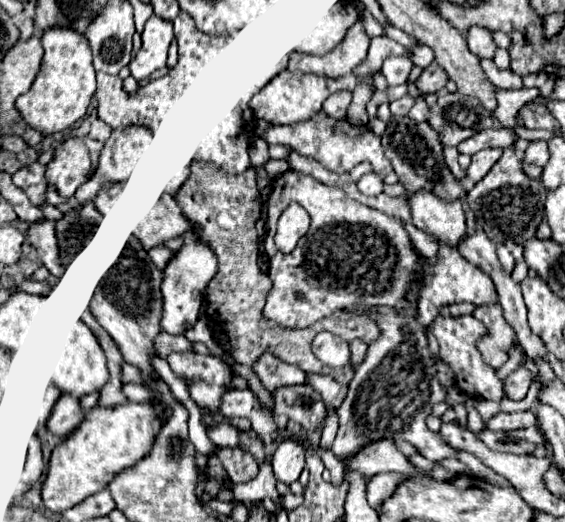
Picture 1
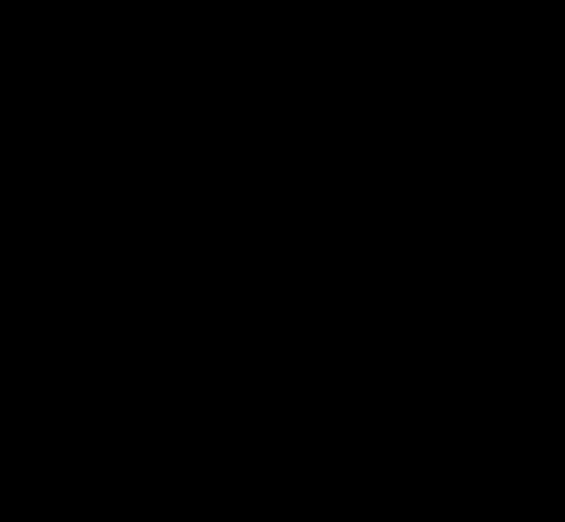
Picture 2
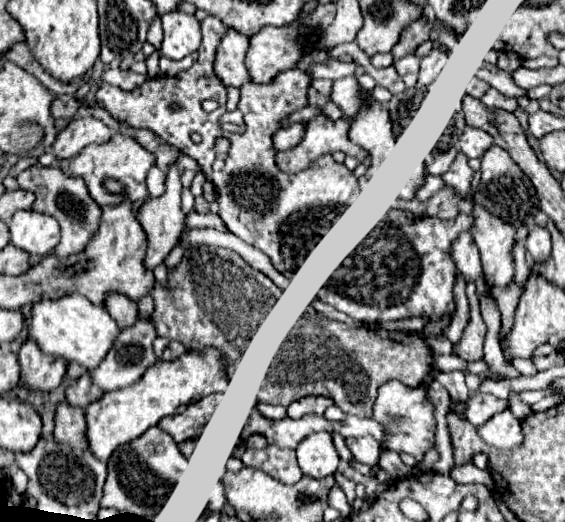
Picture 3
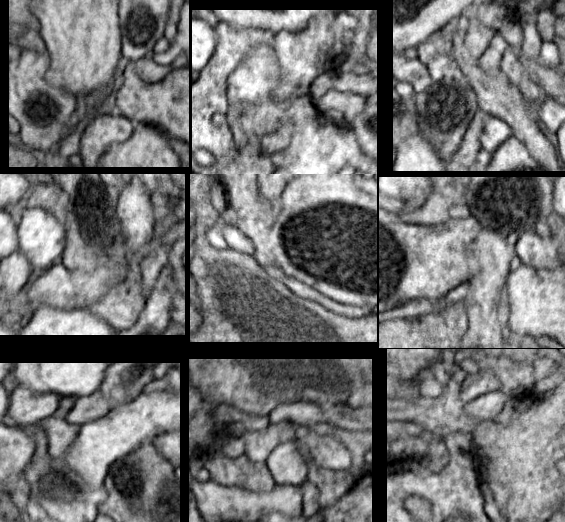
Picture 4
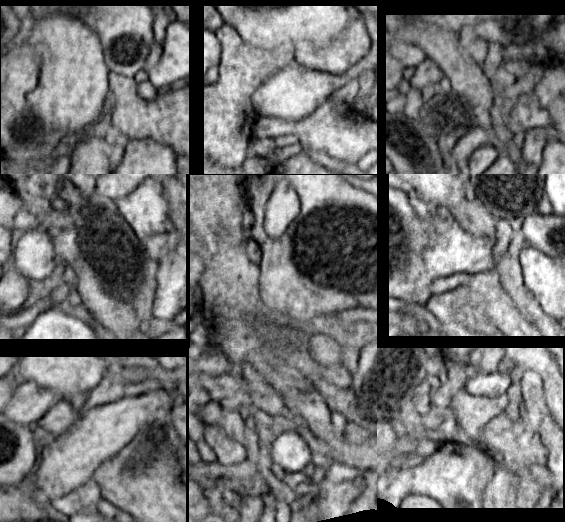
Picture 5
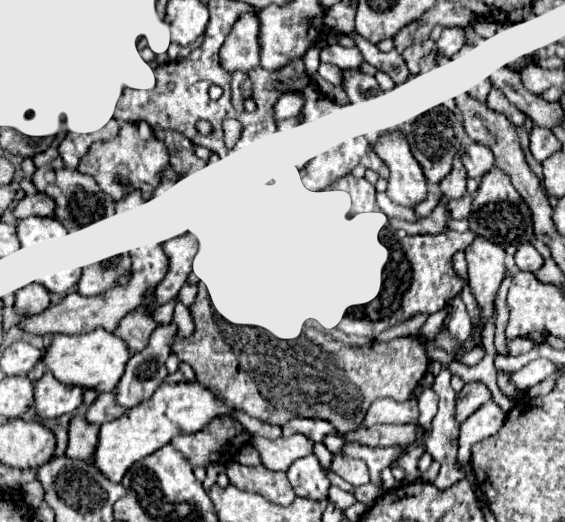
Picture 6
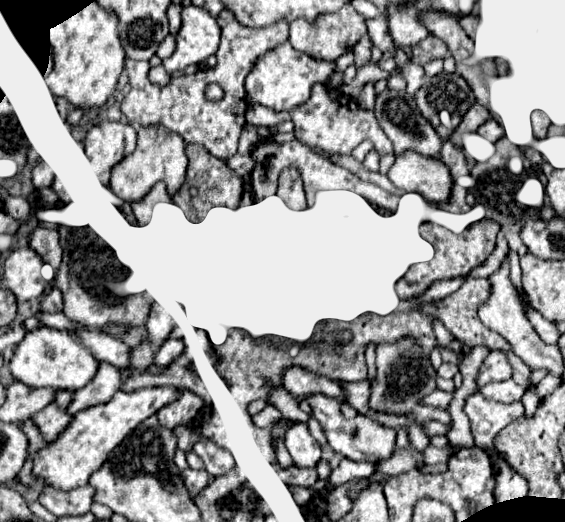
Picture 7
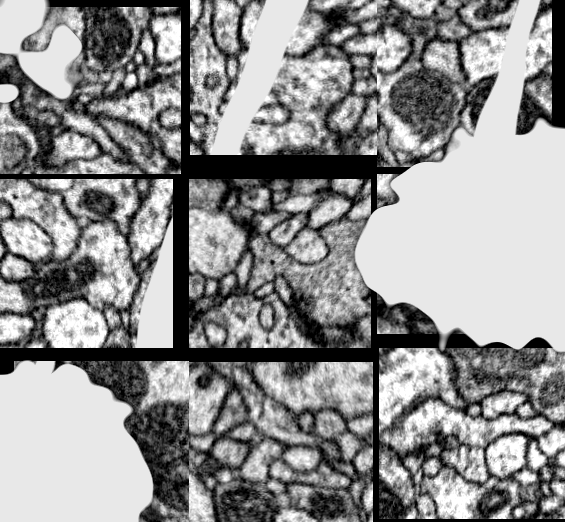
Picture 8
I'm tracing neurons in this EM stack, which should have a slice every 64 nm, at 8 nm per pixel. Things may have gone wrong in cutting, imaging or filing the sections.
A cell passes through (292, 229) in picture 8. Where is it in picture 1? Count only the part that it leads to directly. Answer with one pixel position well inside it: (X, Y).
(518, 384)

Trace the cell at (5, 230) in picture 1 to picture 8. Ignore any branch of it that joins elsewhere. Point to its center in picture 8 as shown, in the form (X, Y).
(26, 239)

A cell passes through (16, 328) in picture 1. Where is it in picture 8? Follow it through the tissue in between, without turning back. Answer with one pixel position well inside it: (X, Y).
(80, 329)

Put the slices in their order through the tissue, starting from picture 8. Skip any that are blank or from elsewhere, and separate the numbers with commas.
8, 3, 6, 4, 7, 5, 1

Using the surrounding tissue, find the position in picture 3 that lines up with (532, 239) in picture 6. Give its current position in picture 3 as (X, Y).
(542, 218)

